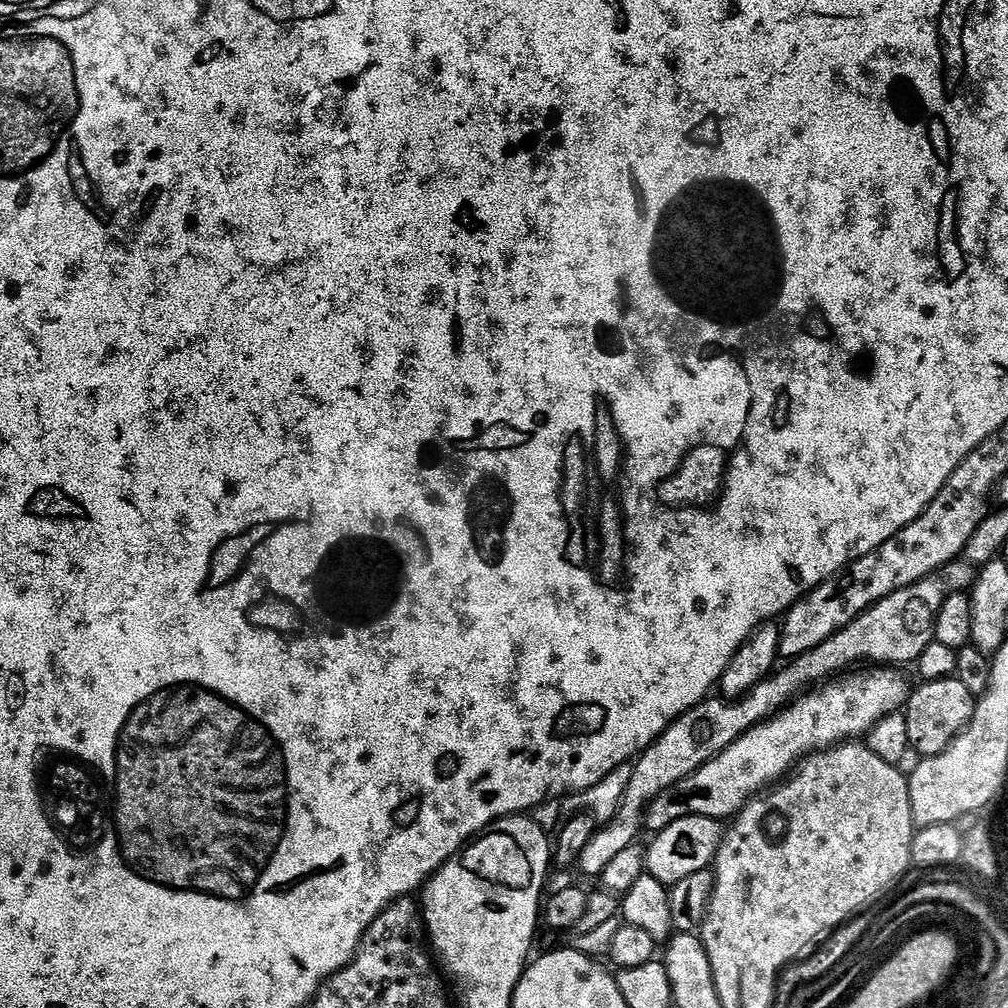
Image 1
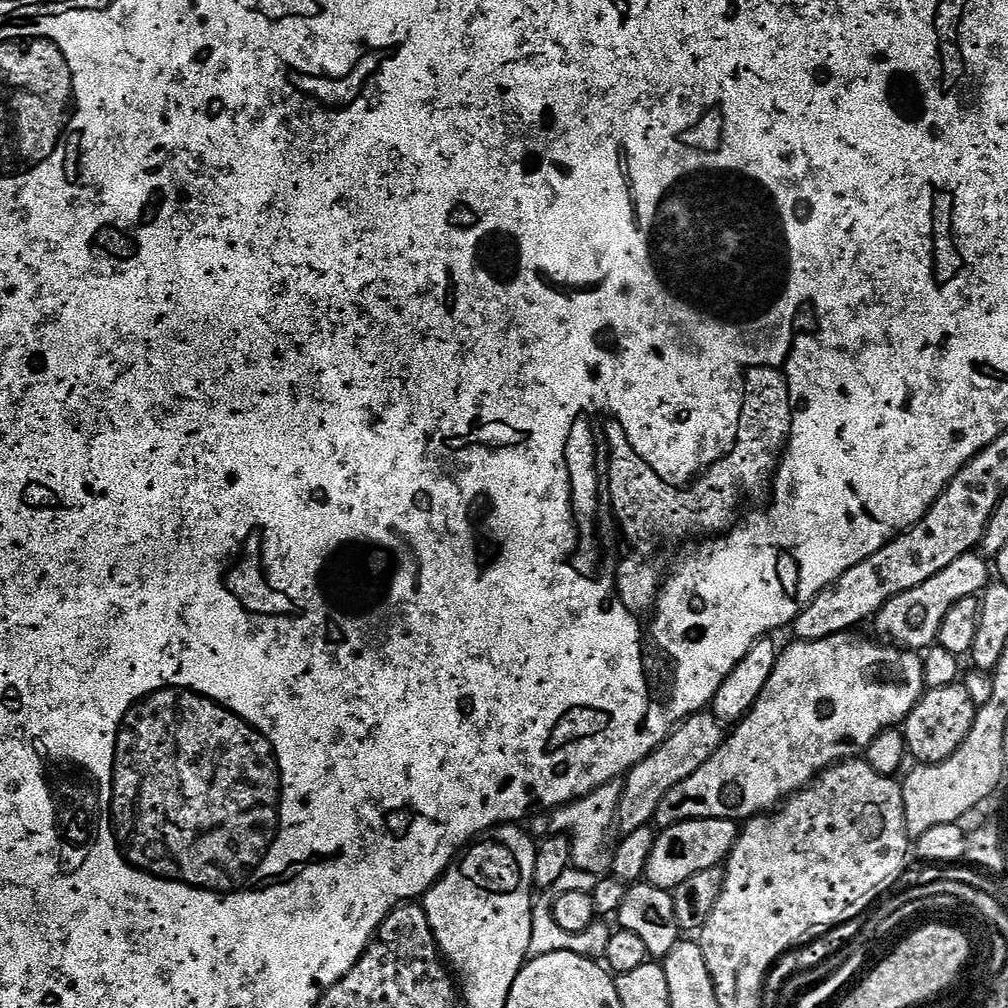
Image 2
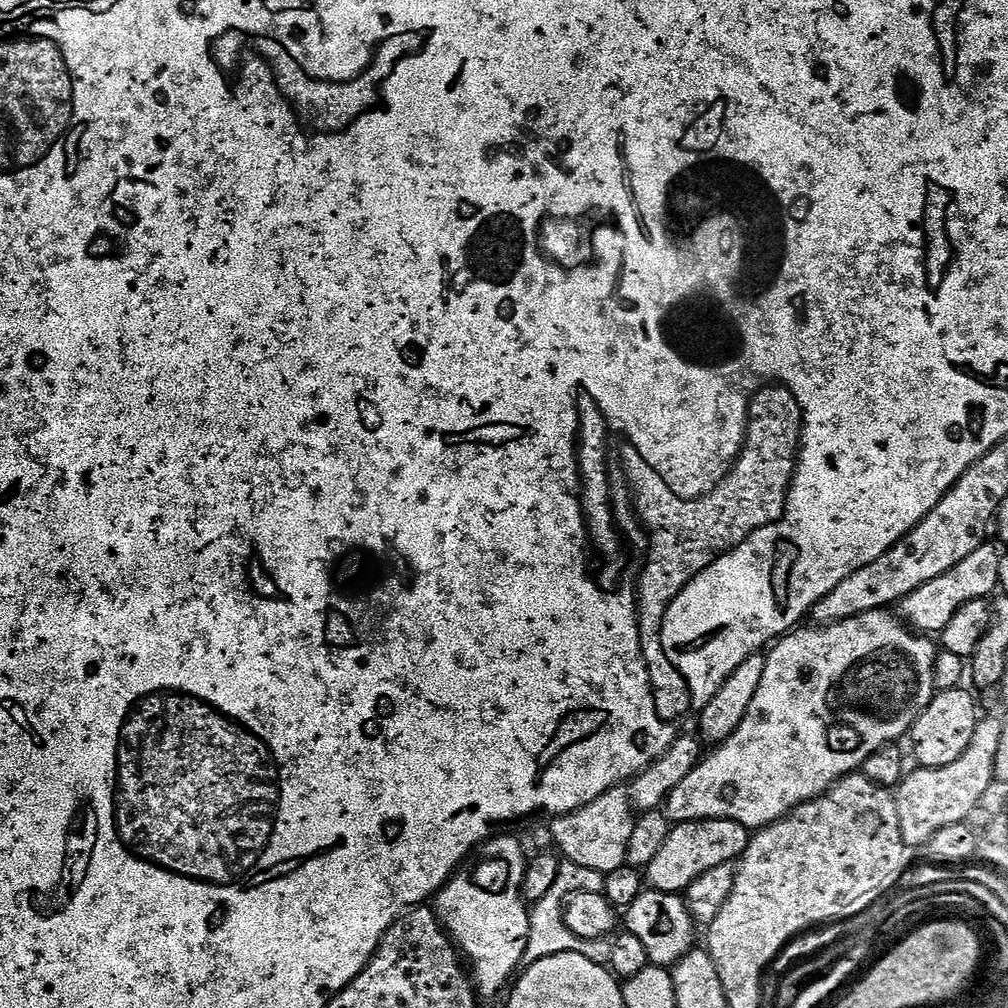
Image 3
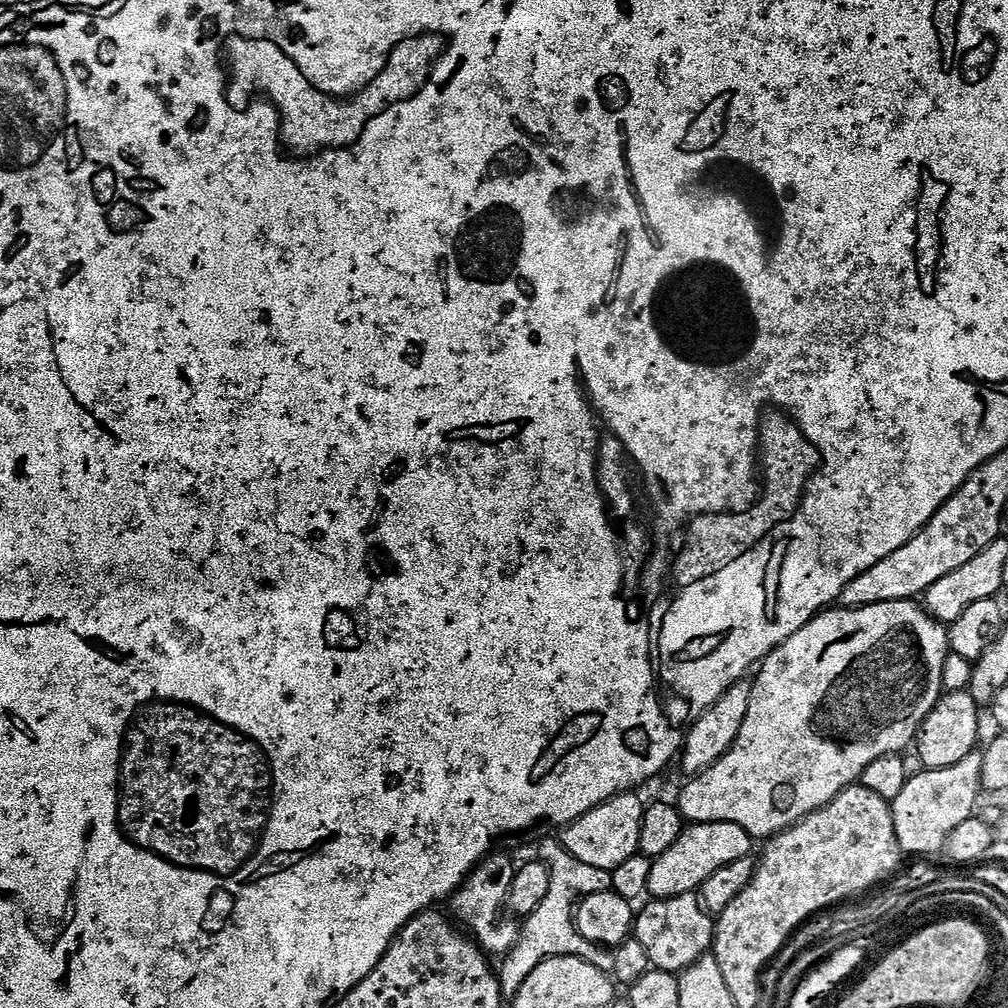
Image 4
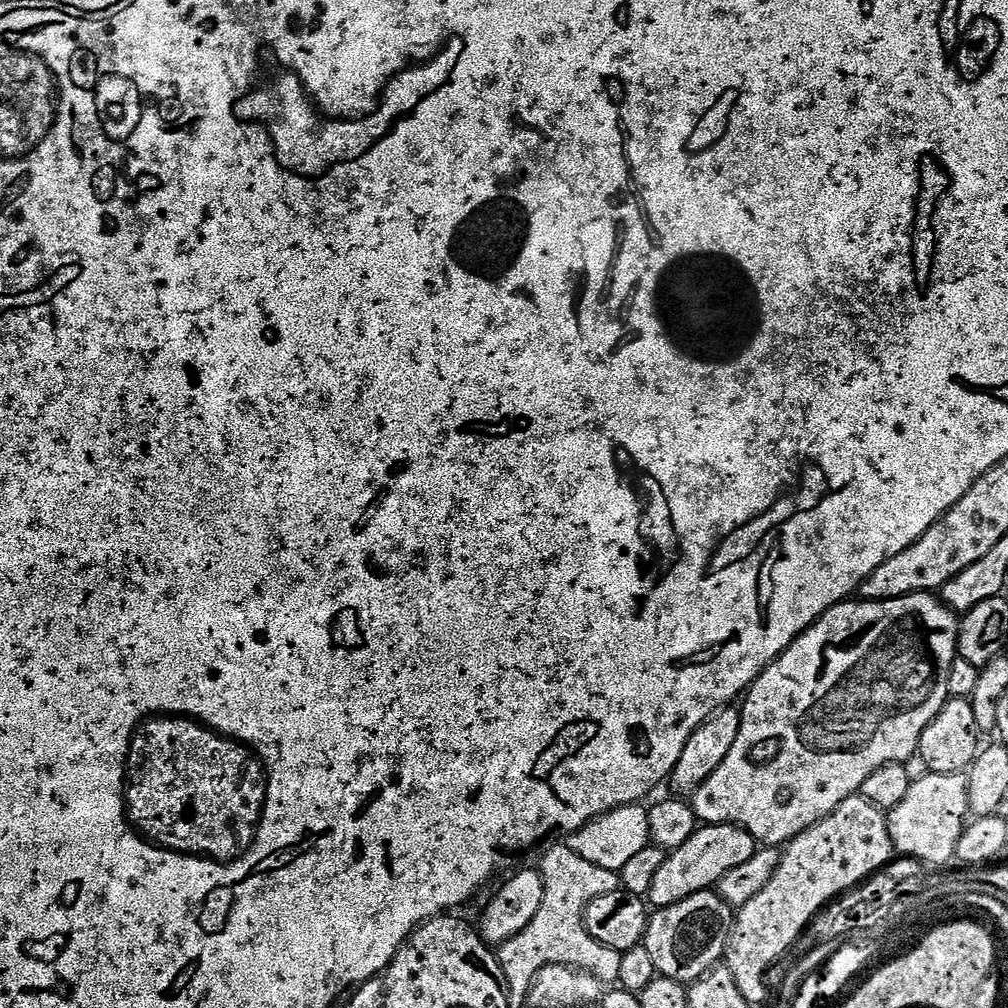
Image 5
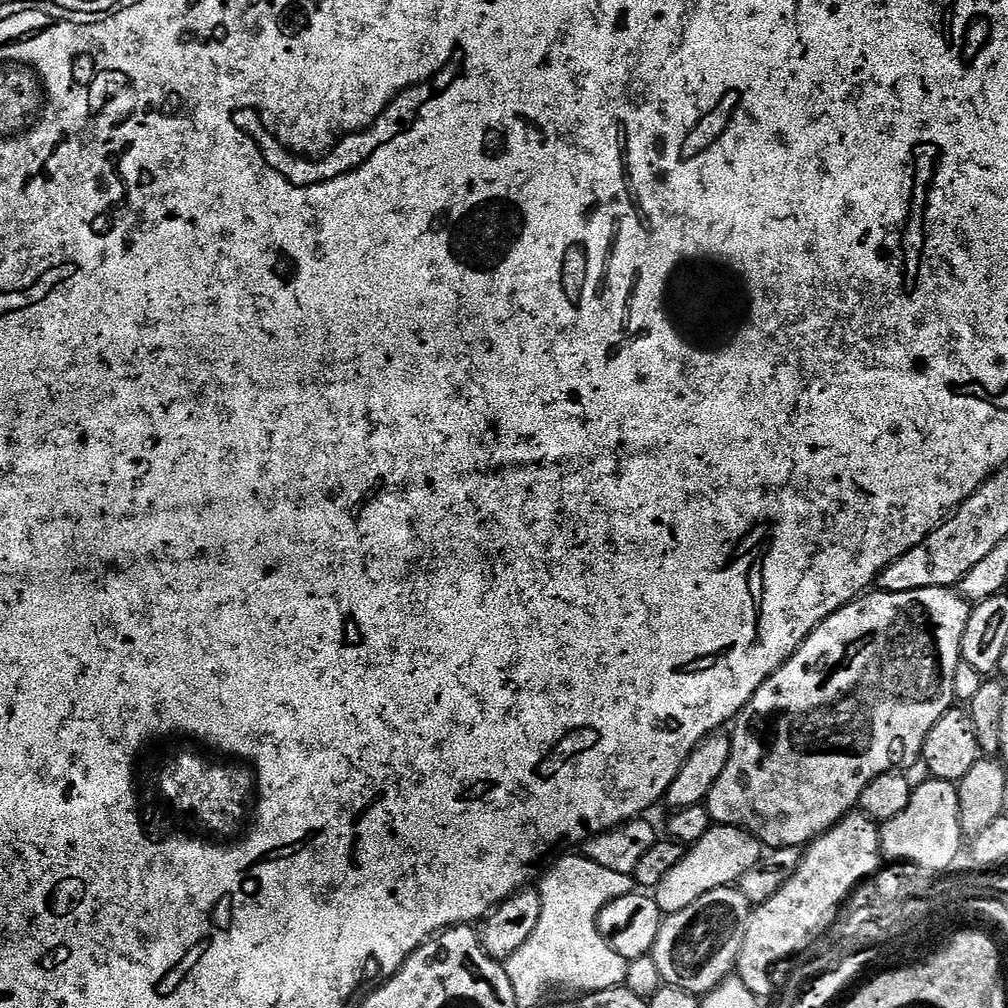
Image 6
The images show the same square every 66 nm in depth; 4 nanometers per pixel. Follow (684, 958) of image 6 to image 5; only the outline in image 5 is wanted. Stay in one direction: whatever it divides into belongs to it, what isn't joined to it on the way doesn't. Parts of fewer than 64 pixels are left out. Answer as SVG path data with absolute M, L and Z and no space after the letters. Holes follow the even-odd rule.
M715 891L699 892L669 908L657 908L649 915L642 947L650 954L657 973L690 986L724 960L733 909Z

